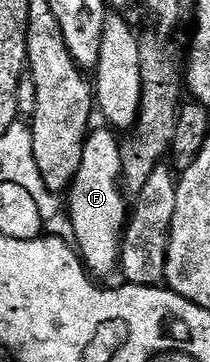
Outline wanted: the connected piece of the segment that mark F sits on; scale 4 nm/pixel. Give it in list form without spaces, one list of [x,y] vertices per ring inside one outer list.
[[[101,126],[101,129],[92,129],[85,139],[84,150],[80,168],[76,178],[67,194],[67,214],[71,216],[71,224],[75,232],[73,237],[75,246],[84,262],[86,269],[96,277],[109,276],[118,271],[120,261],[120,249],[129,218],[129,208],[121,192],[121,172],[125,170],[125,156],[121,154],[121,148],[116,138],[118,136],[112,129]]]

